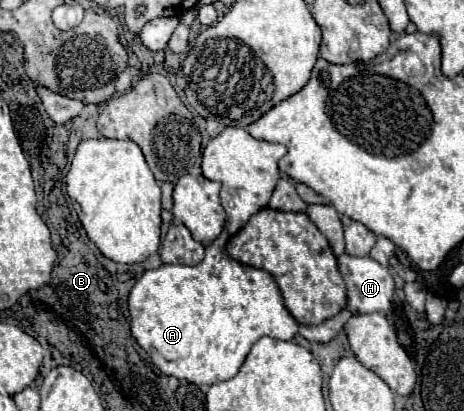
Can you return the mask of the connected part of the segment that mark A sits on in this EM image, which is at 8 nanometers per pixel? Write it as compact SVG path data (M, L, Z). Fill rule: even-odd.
M226 233L206 247L206 255L198 265L176 263L146 271L128 295L132 335L164 375L172 375L194 385L214 385L232 379L238 373L248 351L260 337L268 335L272 339L290 341L298 331L298 323L286 311L272 275L264 269L248 267L230 259L224 245Z

